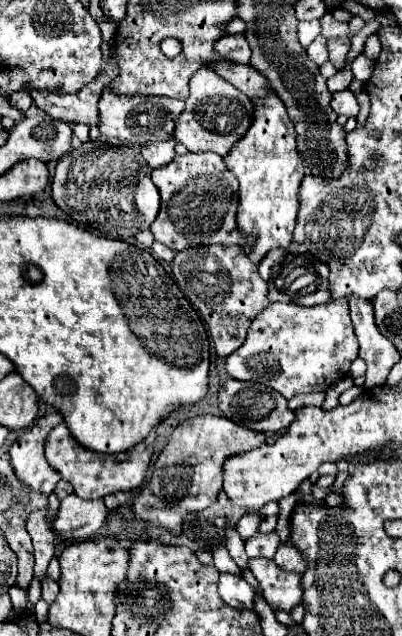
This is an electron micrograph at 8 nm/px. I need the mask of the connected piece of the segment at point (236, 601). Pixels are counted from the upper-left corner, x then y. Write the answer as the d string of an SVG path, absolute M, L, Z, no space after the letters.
M221 574L219 576L219 596L223 598L223 602L231 604L233 608L253 610L255 590L239 576Z

